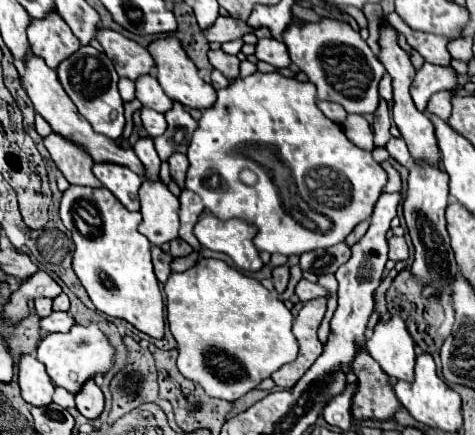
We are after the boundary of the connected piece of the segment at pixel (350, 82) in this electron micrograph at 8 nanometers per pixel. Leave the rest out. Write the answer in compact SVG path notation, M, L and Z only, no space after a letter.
M322 17L320 21L292 21L282 31L282 39L288 47L290 59L300 71L316 85L318 99L340 103L348 113L370 115L376 111L380 95L378 83L386 73L384 65L366 45L358 31L354 31L346 21Z

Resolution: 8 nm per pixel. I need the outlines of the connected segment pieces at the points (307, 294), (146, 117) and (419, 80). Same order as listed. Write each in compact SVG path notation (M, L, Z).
M302 279L302 281L296 285L296 295L300 297L302 303L306 303L306 301L316 299L316 297L326 297L326 289L320 287L318 283L310 283L308 279Z
M146 107L142 109L142 125L144 125L146 133L152 135L152 137L158 137L158 135L162 135L166 131L166 119L164 119L164 115L156 113L152 109L146 109Z
M424 63L420 71L416 71L412 83L412 99L420 111L424 111L428 99L438 91L452 91L456 87L458 73L454 67L436 67L432 63Z

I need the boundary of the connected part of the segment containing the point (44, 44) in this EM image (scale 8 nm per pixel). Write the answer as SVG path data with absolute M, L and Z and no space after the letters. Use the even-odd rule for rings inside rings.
M58 11L48 15L48 19L32 19L28 25L28 41L32 53L44 57L46 65L52 69L80 47L80 41L72 35L72 29L64 23L64 19L60 19Z

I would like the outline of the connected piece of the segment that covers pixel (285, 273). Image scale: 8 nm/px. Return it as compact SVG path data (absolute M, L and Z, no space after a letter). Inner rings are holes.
M288 265L276 267L276 269L272 271L272 281L274 281L274 289L276 289L278 293L284 293L284 289L286 289L286 283L288 283L288 277L290 277L290 269L288 269Z

